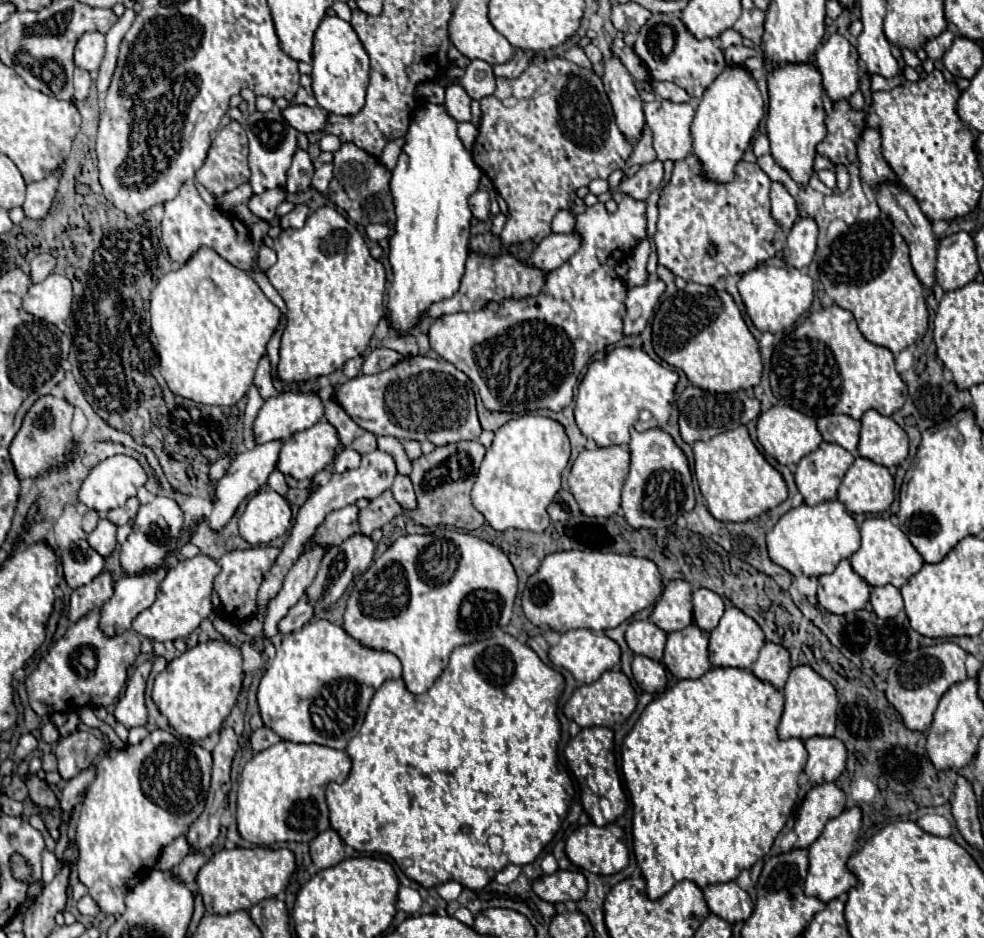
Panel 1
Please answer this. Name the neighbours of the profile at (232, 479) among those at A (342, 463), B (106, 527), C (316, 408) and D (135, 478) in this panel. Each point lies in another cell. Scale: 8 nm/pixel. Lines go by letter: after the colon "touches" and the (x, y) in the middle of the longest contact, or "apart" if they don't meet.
A: apart
B: apart
C: touches (269, 441)
D: apart

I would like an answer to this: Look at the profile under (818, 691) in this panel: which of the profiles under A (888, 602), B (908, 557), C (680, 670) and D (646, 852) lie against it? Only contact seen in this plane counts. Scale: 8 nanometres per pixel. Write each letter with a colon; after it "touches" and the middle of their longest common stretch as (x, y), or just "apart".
A: apart
B: apart
C: apart
D: touches (779, 722)

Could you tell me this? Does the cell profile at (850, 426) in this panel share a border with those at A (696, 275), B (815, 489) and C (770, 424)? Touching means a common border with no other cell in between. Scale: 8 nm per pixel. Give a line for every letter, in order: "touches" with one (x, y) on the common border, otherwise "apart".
A: apart
B: touches (840, 446)
C: touches (819, 431)

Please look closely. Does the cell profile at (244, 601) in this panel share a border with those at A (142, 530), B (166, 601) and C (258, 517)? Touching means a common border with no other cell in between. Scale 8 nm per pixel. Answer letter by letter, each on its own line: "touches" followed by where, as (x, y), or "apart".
A: apart
B: touches (217, 574)
C: touches (260, 544)

